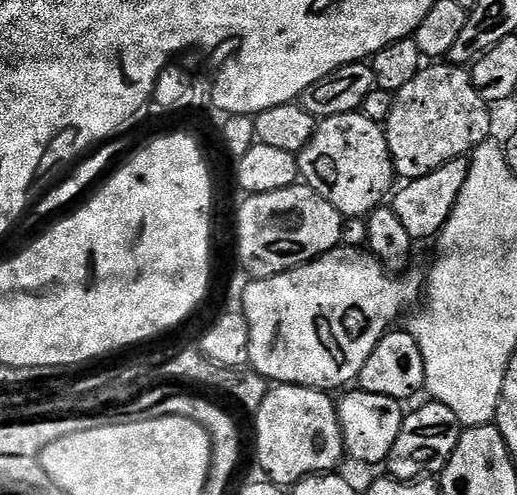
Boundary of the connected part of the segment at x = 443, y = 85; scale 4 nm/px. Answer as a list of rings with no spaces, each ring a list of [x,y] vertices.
[[[426,65],[411,84],[396,91],[391,116],[383,123],[396,177],[412,180],[427,176],[451,160],[472,155],[473,149],[490,137],[493,122],[489,110],[490,103],[481,99],[464,65]]]

